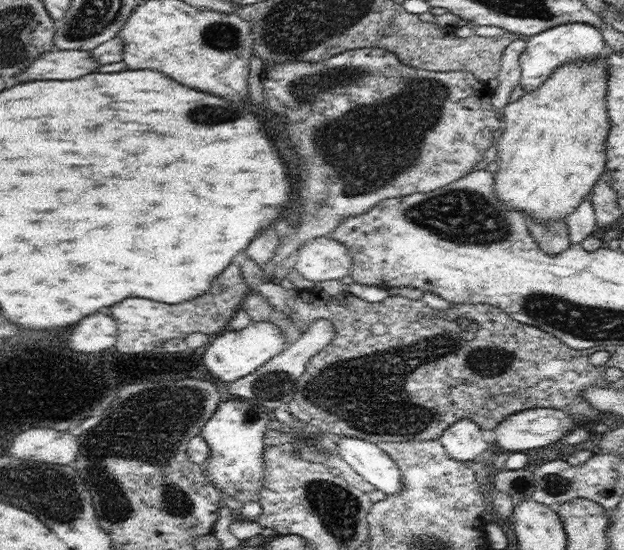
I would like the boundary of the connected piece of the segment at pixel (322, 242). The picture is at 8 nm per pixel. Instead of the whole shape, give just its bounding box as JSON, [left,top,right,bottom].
[295,236,352,285]

